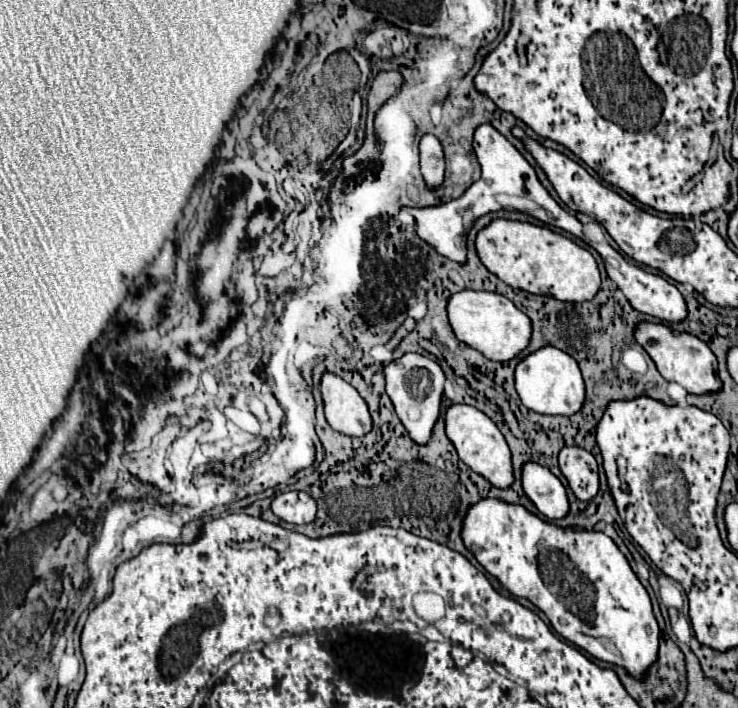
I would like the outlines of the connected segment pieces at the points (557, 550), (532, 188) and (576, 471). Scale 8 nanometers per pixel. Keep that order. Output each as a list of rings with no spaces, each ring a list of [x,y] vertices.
[[[482,498],[476,504],[468,506],[462,520],[460,536],[464,546],[476,556],[476,560],[492,576],[496,576],[510,594],[530,600],[548,616],[552,628],[562,638],[580,646],[590,656],[622,666],[636,678],[640,678],[656,660],[660,628],[652,614],[650,596],[638,576],[632,572],[626,556],[604,532],[586,528],[562,528],[528,512],[520,504],[510,504],[500,498]]]
[[[480,124],[474,130],[474,152],[478,156],[478,162],[482,166],[482,178],[474,182],[460,198],[438,204],[438,206],[426,206],[426,208],[404,208],[408,210],[416,220],[416,232],[422,240],[426,240],[430,246],[434,246],[440,254],[464,262],[466,260],[466,234],[476,218],[494,212],[494,210],[522,210],[540,222],[546,222],[550,226],[562,228],[582,240],[588,242],[588,238],[582,232],[582,224],[576,216],[566,212],[540,184],[534,168],[526,162],[526,158],[490,124]]]
[[[566,446],[558,454],[560,470],[578,500],[592,500],[598,492],[596,458],[578,446]]]

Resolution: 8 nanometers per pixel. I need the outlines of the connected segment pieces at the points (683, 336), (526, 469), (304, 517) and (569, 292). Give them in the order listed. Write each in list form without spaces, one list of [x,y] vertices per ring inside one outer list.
[[[638,322],[634,328],[634,338],[650,354],[658,372],[668,382],[676,382],[684,386],[690,394],[706,394],[720,390],[720,380],[716,374],[718,370],[716,356],[706,346],[706,342],[702,342],[698,336],[688,332],[674,332],[664,322]]]
[[[536,462],[522,464],[522,488],[540,514],[544,514],[548,520],[568,514],[566,490],[546,466]]]
[[[284,492],[274,496],[272,512],[290,524],[308,524],[316,518],[316,502],[306,492]]]
[[[496,218],[476,234],[480,262],[502,282],[564,302],[592,300],[600,288],[600,270],[594,256],[570,238],[530,222]]]

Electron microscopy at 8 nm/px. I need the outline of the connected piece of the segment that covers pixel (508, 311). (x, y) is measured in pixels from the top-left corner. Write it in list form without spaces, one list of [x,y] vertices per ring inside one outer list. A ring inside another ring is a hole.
[[[460,290],[448,298],[446,310],[448,310],[454,336],[460,342],[482,352],[490,360],[496,360],[496,362],[510,360],[518,356],[530,340],[530,332],[532,332],[530,318],[524,312],[520,312],[502,294],[486,292],[486,290]]]

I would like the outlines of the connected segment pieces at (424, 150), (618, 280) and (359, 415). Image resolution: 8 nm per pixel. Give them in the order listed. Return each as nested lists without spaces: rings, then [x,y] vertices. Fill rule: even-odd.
[[[434,134],[420,138],[420,168],[428,186],[440,186],[444,178],[444,154],[440,140]]]
[[[596,244],[596,250],[600,252],[600,256],[604,260],[604,266],[606,266],[606,272],[610,276],[610,280],[624,292],[624,296],[628,298],[628,302],[636,310],[640,310],[644,314],[650,314],[654,318],[666,320],[666,322],[680,322],[680,320],[684,320],[684,316],[686,316],[686,302],[684,302],[682,294],[676,290],[676,286],[672,286],[662,276],[656,276],[652,272],[646,272],[640,266],[636,266],[634,262],[626,260],[610,244]]]
[[[326,372],[322,374],[320,392],[324,400],[326,420],[334,430],[348,436],[362,436],[370,432],[372,420],[368,406],[356,392],[356,388],[352,388],[340,376]]]

